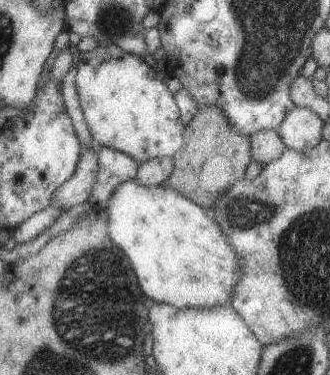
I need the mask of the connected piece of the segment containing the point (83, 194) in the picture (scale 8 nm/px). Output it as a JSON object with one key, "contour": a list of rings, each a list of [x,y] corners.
{"contour":[[[91,143],[88,147],[81,144],[80,158],[75,170],[75,173],[54,193],[53,202],[63,206],[63,210],[80,205],[89,200],[93,186],[97,181],[97,172],[99,171],[99,160],[97,150],[92,147]]]}

